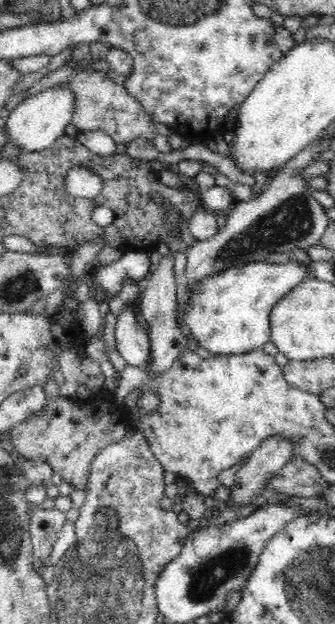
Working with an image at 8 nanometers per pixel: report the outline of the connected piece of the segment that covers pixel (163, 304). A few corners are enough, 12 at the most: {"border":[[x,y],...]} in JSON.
{"border":[[173,256],[163,257],[136,303],[146,321],[149,375],[187,347],[177,320]]}

